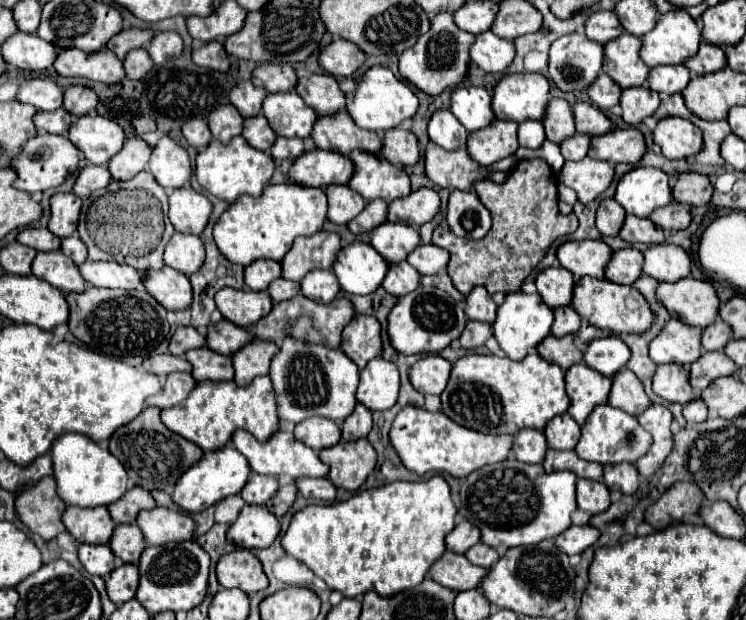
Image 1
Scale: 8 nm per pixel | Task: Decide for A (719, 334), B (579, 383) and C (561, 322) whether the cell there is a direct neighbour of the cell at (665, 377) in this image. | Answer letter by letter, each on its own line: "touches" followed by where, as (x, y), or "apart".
A: apart
B: apart
C: apart

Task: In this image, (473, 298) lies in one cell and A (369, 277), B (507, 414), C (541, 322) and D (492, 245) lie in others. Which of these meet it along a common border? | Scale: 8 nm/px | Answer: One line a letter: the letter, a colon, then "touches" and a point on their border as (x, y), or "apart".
A: apart
B: apart
C: touches (496, 315)
D: touches (481, 287)

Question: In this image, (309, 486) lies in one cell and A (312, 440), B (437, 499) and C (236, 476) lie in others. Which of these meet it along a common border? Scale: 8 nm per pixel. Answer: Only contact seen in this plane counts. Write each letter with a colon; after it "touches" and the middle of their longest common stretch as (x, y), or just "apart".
A: apart
B: touches (325, 502)
C: apart

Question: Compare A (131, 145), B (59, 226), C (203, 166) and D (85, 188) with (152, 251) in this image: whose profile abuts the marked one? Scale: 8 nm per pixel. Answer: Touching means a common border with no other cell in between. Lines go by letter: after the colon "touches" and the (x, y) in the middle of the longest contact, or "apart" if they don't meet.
A: touches (130, 177)
B: touches (79, 216)
C: apart
D: touches (98, 189)

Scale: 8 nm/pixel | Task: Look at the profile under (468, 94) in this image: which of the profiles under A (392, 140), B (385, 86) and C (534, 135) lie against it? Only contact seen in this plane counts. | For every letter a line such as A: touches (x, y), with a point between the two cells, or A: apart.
A: apart
B: apart
C: apart

